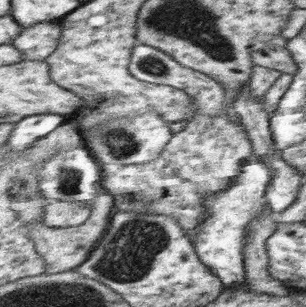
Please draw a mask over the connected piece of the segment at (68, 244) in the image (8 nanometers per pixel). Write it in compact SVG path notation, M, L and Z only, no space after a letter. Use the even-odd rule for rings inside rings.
M99 186L99 189L104 194L99 194L94 202L94 214L86 224L69 228L51 228L42 222L43 226L38 226L38 229L34 230L34 239L37 240L38 250L41 250L42 257L47 263L47 273L59 274L78 270L91 258L95 249L104 240L113 215L116 213L116 196L108 192L104 186Z

